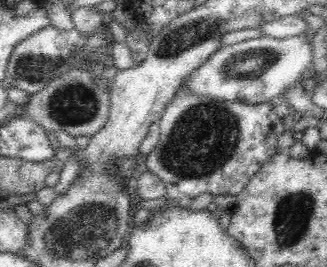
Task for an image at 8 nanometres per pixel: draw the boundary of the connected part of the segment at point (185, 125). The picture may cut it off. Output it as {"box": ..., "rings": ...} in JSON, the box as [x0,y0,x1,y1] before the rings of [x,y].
{"box":[146,76,284,202],"rings":[[[189,76],[186,78],[182,78],[182,82],[180,82],[180,86],[178,86],[178,90],[176,90],[176,94],[172,96],[172,100],[165,106],[164,112],[159,121],[160,134],[158,138],[158,144],[154,146],[154,150],[150,150],[148,152],[146,158],[146,166],[147,170],[150,171],[153,175],[156,175],[164,183],[166,198],[169,201],[173,202],[181,202],[187,201],[195,196],[210,193],[215,196],[222,196],[223,194],[240,194],[244,190],[244,187],[250,182],[252,176],[263,167],[263,164],[266,161],[270,161],[275,154],[280,152],[277,147],[278,138],[282,136],[284,130],[283,120],[276,115],[274,111],[274,107],[270,104],[270,102],[263,102],[260,104],[244,104],[237,102],[230,102],[226,100],[215,100],[212,96],[203,96],[203,94],[193,94],[189,88],[187,88],[187,80]]]}

